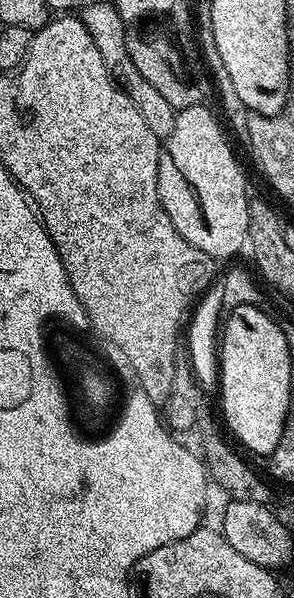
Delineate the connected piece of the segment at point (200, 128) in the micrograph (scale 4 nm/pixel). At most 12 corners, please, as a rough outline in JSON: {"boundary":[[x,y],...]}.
{"boundary":[[201,104],[163,139],[158,196],[198,252],[248,240],[248,182]]}

